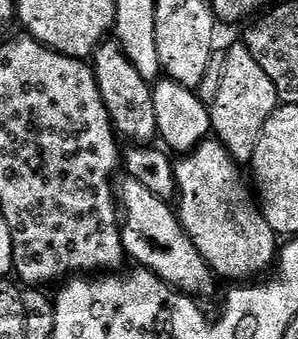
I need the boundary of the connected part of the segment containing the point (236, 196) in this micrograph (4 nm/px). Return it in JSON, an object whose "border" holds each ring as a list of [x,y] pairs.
{"border":[[[214,136],[204,139],[194,151],[185,153],[179,160],[181,162],[177,161],[175,168],[180,223],[190,236],[190,240],[194,240],[194,248],[198,248],[198,252],[212,269],[213,275],[220,280],[229,278],[232,284],[244,284],[267,275],[278,258],[278,235],[267,223],[253,187],[248,187],[248,182],[240,171],[243,170],[241,163],[235,162],[230,152],[226,152],[224,145]]]}

